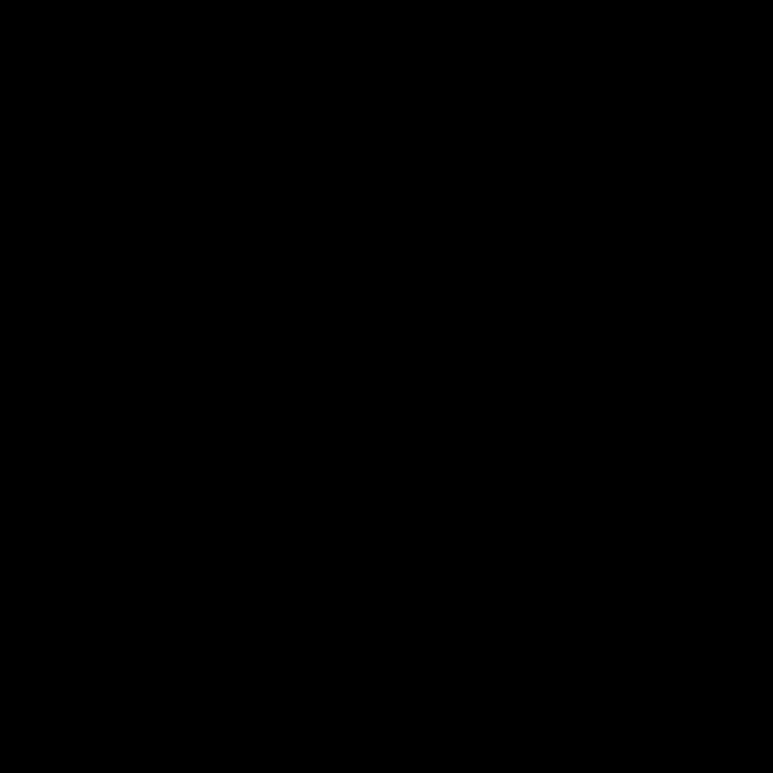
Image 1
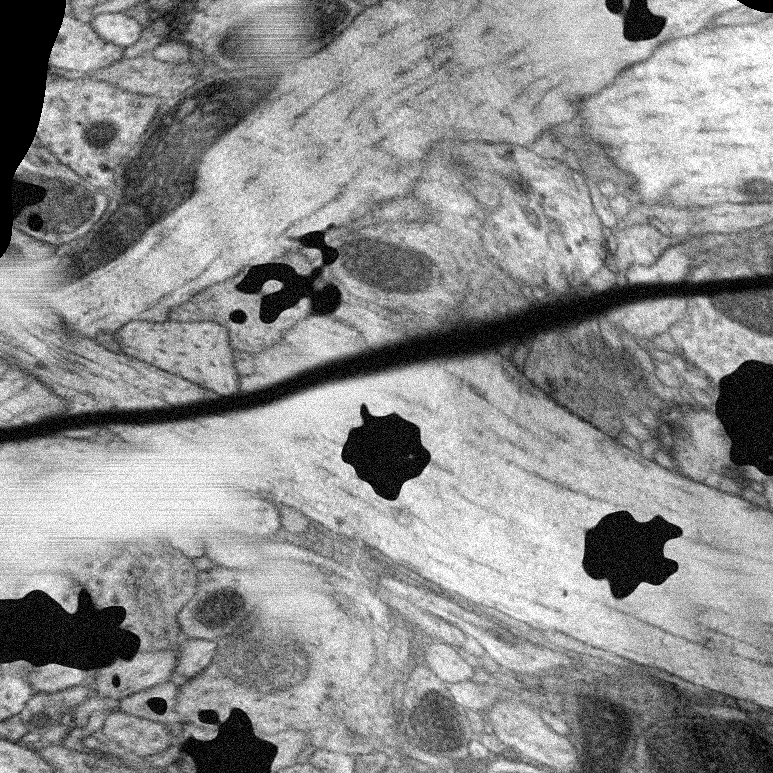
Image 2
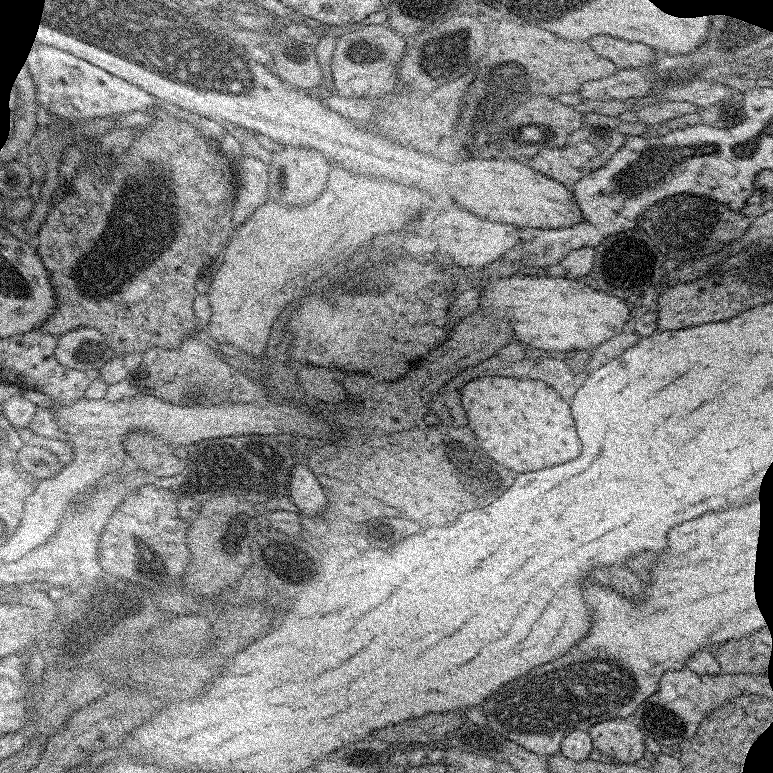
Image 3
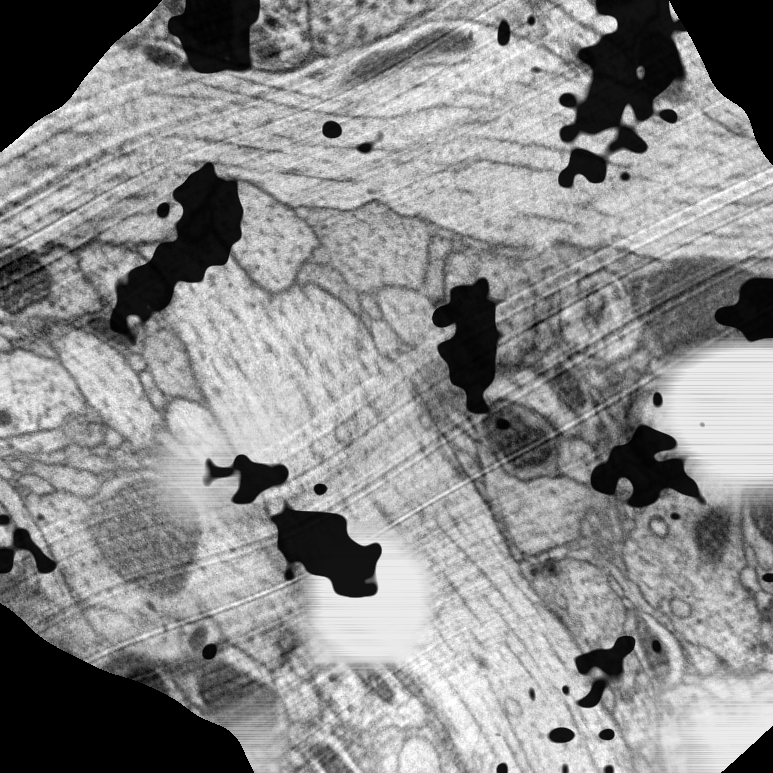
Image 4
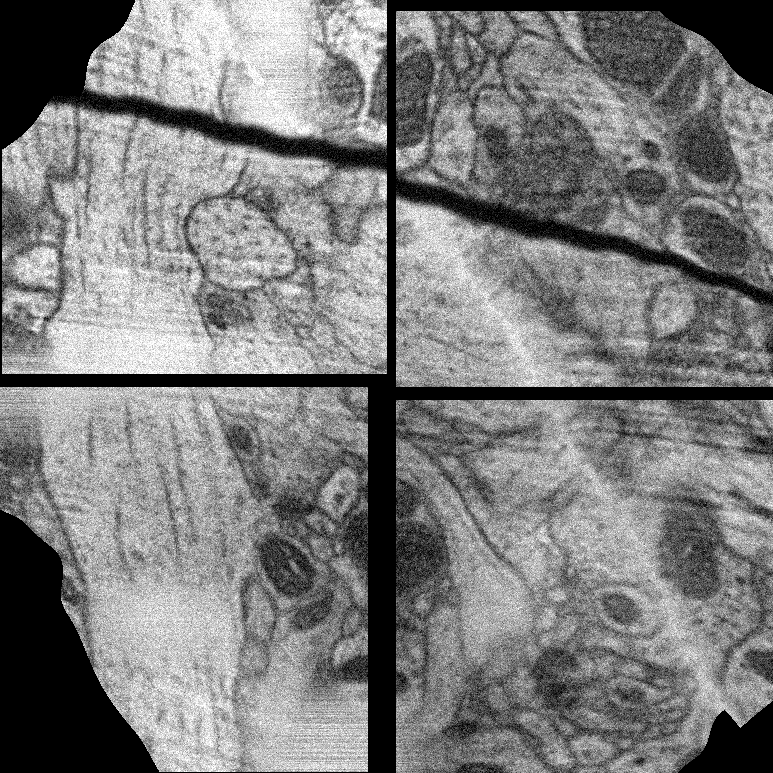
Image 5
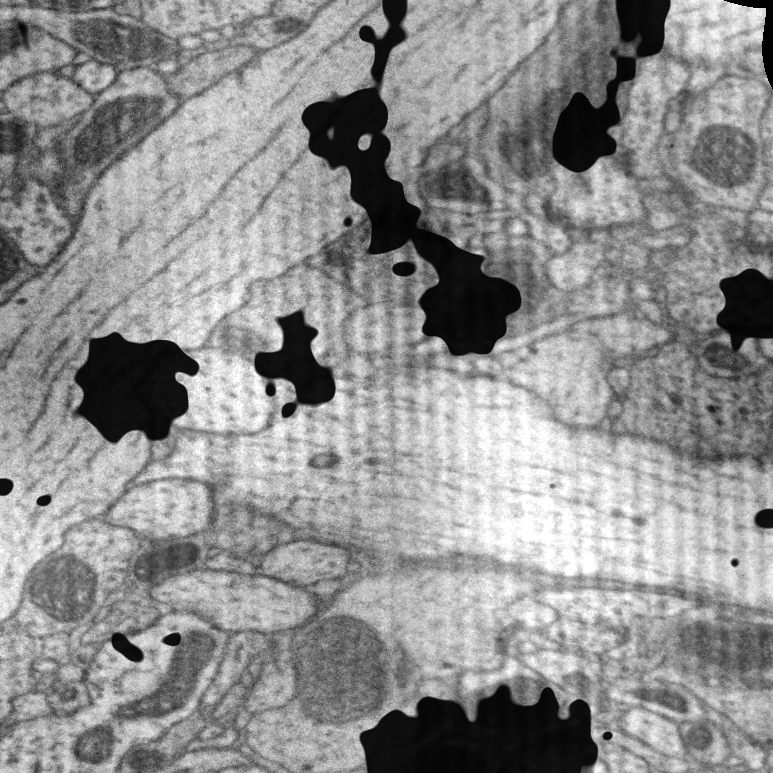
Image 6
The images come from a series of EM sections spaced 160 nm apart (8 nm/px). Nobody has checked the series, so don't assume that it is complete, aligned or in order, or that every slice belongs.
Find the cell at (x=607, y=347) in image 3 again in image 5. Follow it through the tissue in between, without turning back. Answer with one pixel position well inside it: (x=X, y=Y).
(x=252, y=175)

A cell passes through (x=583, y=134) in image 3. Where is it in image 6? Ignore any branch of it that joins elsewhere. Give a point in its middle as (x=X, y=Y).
(x=242, y=646)

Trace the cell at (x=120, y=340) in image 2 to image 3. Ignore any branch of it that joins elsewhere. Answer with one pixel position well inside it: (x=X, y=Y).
(x=519, y=423)

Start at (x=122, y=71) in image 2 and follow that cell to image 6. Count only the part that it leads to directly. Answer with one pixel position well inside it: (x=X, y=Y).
(x=199, y=74)

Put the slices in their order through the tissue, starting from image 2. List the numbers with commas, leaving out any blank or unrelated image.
2, 4, 6, 5, 3

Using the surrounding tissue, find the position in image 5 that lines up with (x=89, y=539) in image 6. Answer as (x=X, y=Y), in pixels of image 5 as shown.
(x=238, y=107)

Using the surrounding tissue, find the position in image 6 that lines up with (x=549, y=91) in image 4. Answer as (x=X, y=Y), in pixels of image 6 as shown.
(x=269, y=90)

